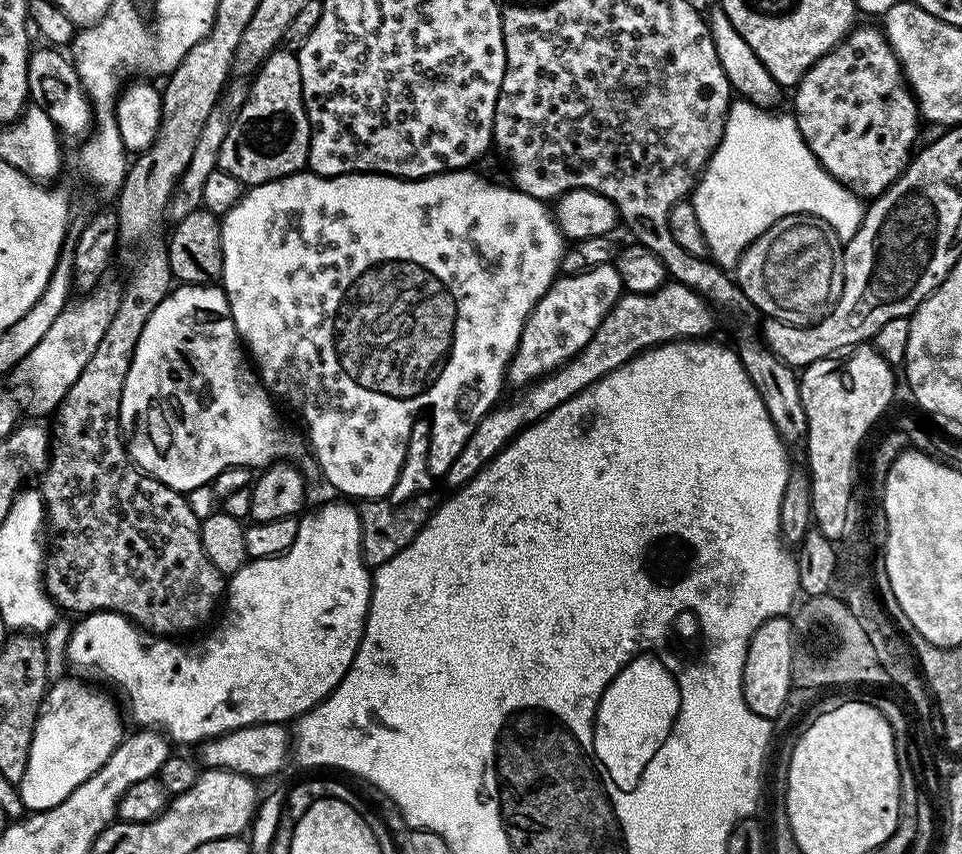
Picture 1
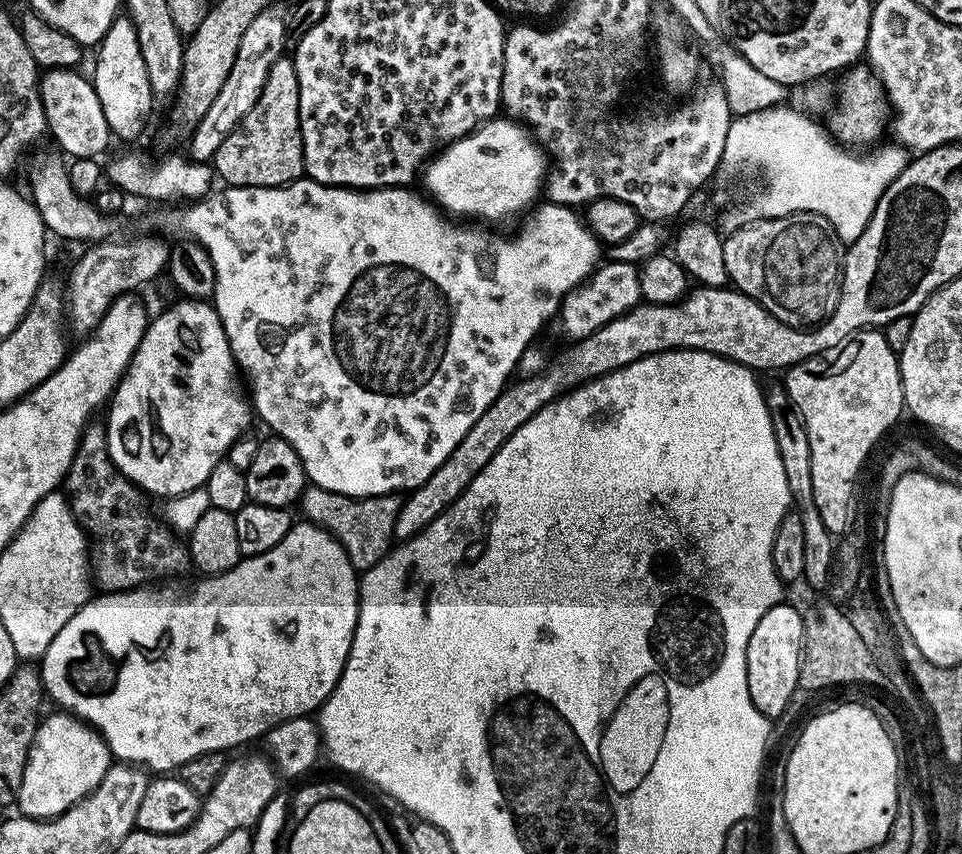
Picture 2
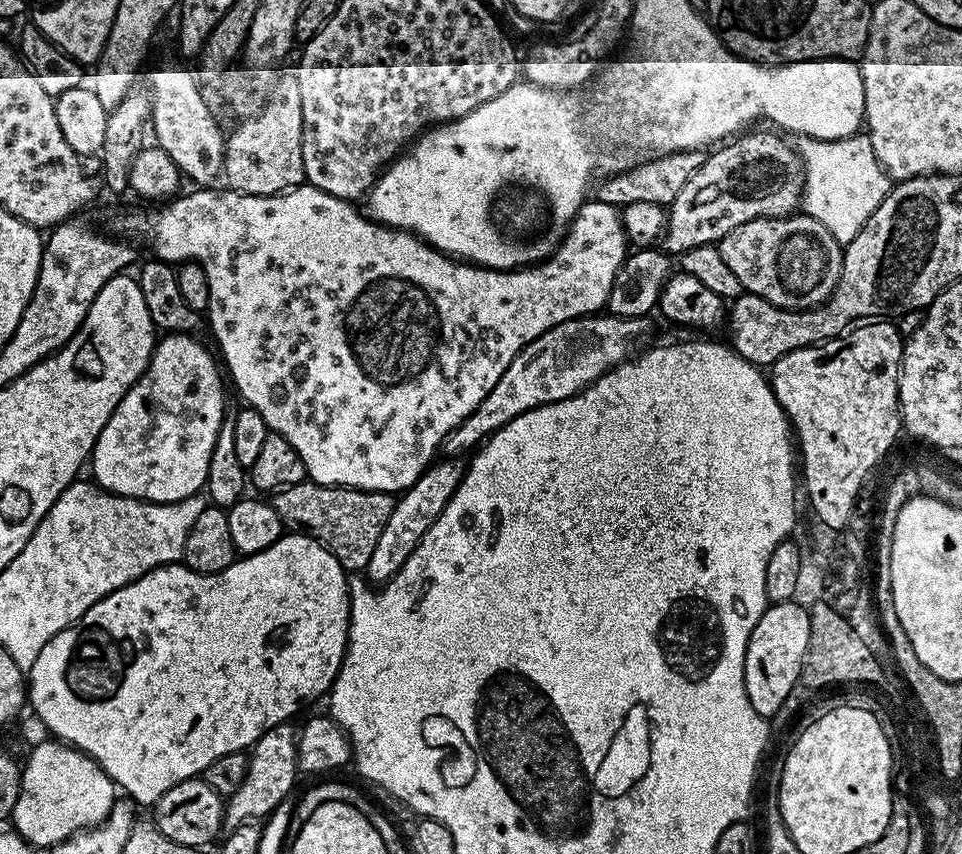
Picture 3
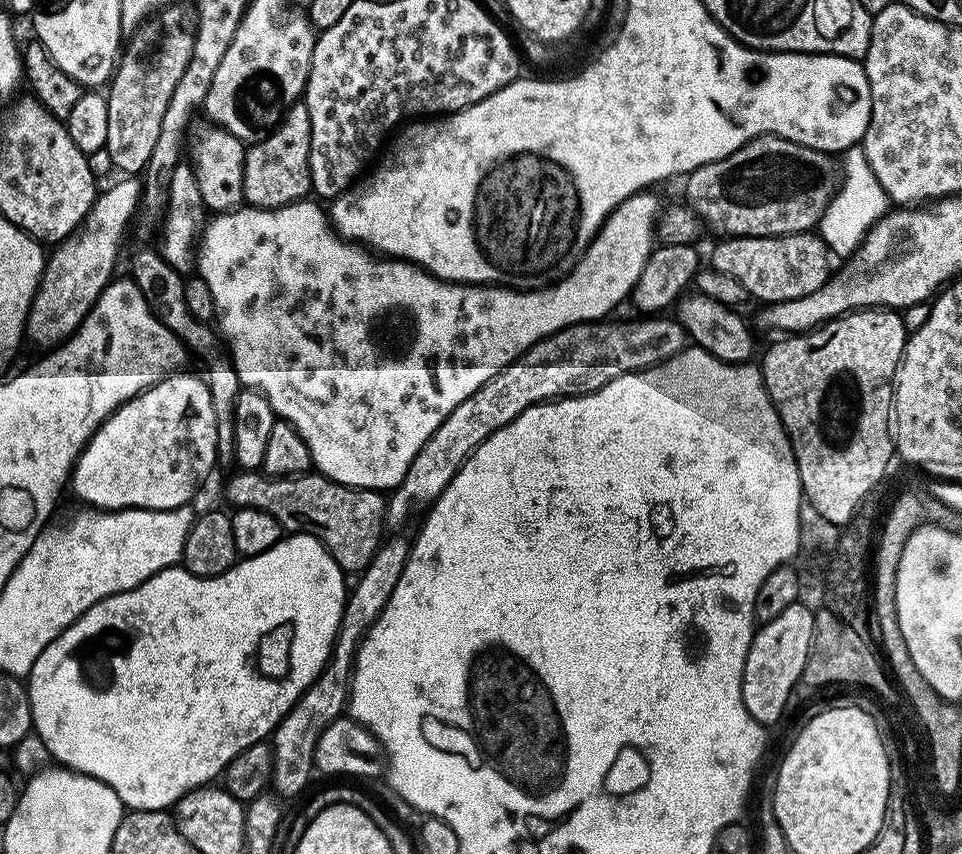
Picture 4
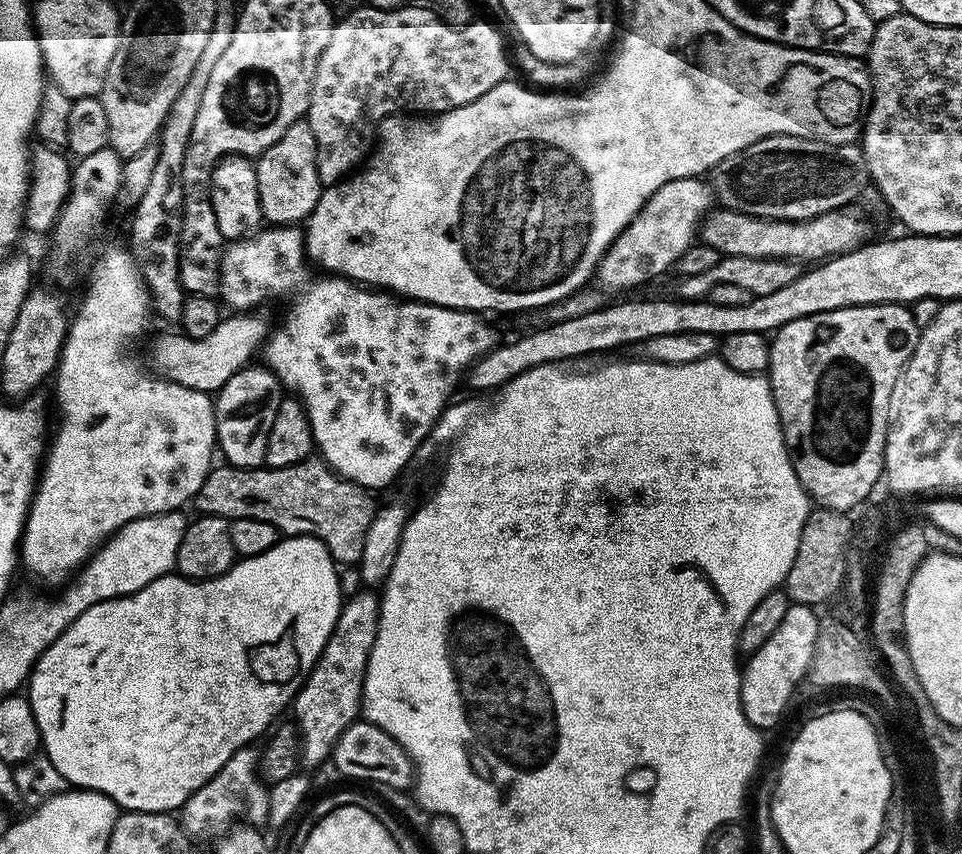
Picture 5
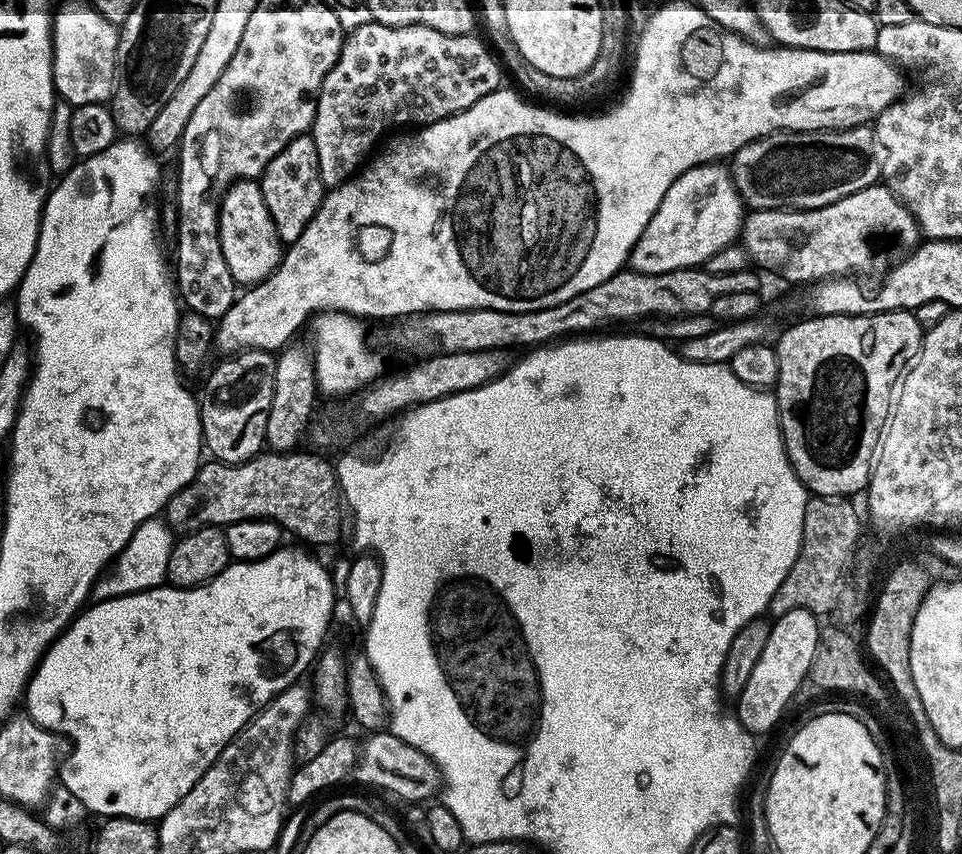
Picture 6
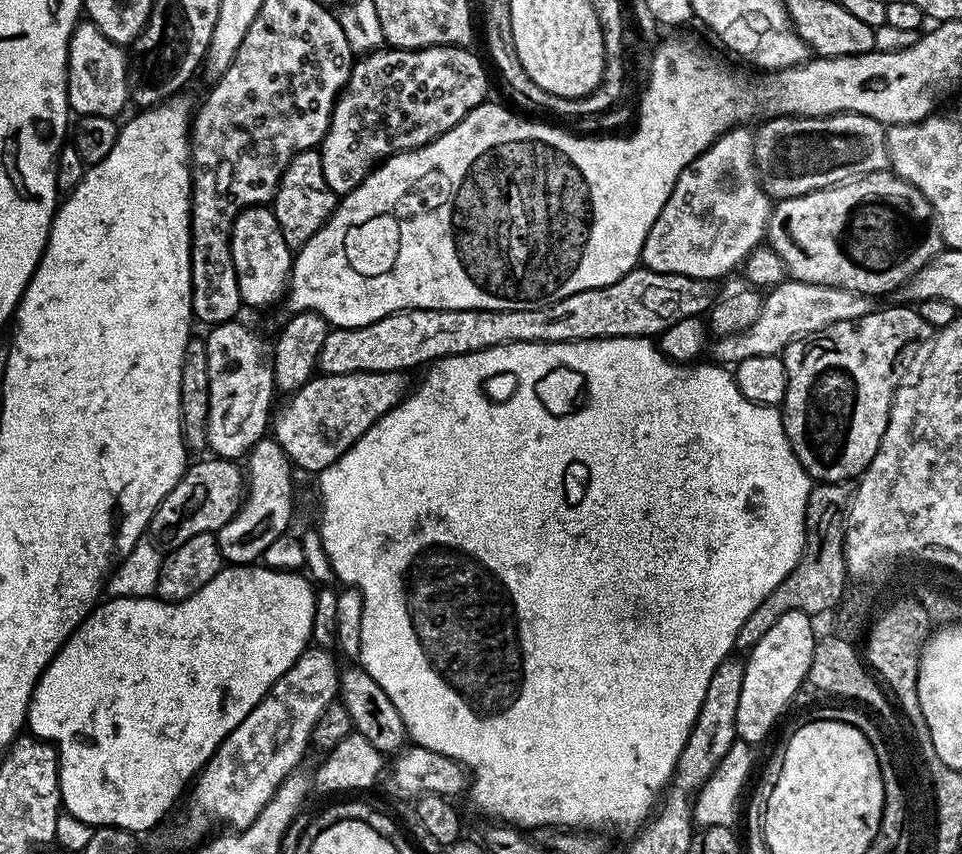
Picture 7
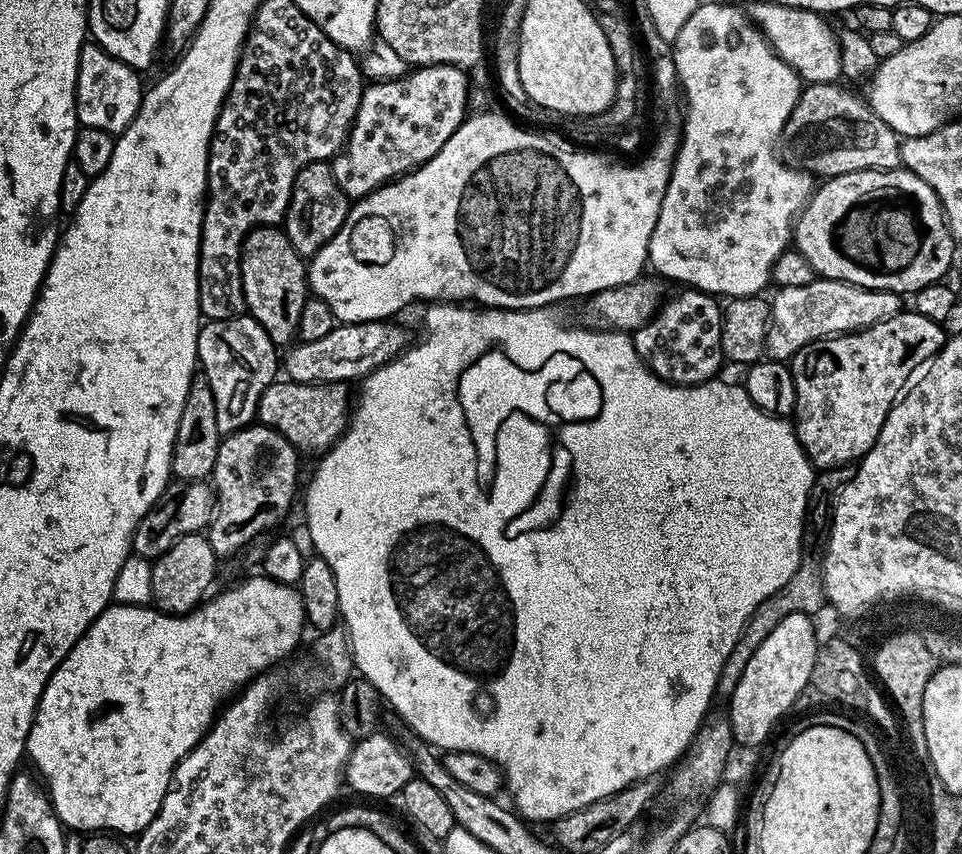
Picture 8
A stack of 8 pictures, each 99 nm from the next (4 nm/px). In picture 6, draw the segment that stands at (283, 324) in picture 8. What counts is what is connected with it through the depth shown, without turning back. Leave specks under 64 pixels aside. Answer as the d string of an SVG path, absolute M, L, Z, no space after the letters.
M235 180L226 190L220 203L220 241L222 258L226 258L226 266L230 266L230 274L237 285L261 284L280 265L282 241L274 226L274 218L270 218L270 210L266 210L266 198L262 198L262 190L256 180Z

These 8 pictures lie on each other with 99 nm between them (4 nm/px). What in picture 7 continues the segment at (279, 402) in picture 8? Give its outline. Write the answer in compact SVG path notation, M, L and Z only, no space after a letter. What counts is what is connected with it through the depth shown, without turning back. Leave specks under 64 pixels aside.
M351 372L333 376L317 374L306 382L306 386L291 393L281 408L279 405L270 424L271 435L282 446L293 465L296 463L304 472L322 473L338 462L338 458L342 458L342 454L346 454L346 450L350 450L350 446L354 446L354 442L358 442L358 438L362 438L370 426L377 424L390 409L397 408L406 399L410 391L406 377L404 372Z

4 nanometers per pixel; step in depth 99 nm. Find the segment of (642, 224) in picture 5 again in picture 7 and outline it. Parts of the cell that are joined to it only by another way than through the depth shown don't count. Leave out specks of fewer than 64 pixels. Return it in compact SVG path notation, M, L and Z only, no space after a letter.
M744 126L729 128L726 134L722 134L712 147L707 148L700 157L694 162L690 162L690 166L686 166L686 170L682 170L682 174L678 178L678 182L674 186L674 190L670 194L670 198L666 202L666 206L662 206L662 214L658 214L658 218L654 222L654 226L650 226L650 234L646 234L646 242L640 251L640 259L643 267L654 270L655 272L669 272L670 274L686 274L690 278L702 278L713 282L719 281L719 276L724 276L727 272L732 272L743 265L744 259L751 254L755 248L761 247L762 241L765 239L768 230L768 216L773 210L770 203L770 197L764 193L764 187L760 184L760 179L756 177L756 162L752 159L752 137L751 131Z

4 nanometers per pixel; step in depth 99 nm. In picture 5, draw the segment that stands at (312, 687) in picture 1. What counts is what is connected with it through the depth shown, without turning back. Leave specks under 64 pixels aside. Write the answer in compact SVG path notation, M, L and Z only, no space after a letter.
M284 536L277 539L266 554L237 559L229 572L215 576L213 580L187 580L179 574L169 574L142 586L142 590L134 594L90 606L86 614L79 616L41 654L26 684L26 695L38 722L42 752L69 785L106 794L121 809L130 812L172 812L183 808L184 803L207 780L214 778L214 774L230 762L238 749L249 747L256 742L252 740L258 739L264 731L267 733L277 723L276 715L283 708L285 711L296 699L296 693L310 674L314 662L318 662L334 630L334 622L338 622L342 595L340 576L336 571L338 565L321 540L313 536Z

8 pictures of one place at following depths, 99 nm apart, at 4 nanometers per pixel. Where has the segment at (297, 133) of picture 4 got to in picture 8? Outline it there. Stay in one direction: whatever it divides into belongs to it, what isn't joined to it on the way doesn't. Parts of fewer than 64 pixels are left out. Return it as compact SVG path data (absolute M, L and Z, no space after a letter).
M328 162L308 164L296 175L296 181L290 194L288 213L284 216L283 230L290 238L290 246L294 246L296 253L302 257L310 258L346 222L346 214L350 207L350 198L334 182L332 165Z

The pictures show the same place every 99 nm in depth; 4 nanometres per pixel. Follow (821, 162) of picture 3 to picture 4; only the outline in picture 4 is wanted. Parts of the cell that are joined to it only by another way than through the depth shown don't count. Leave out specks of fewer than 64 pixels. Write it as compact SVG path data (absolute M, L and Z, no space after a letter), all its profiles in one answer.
M863 147L849 148L842 156L840 189L822 214L818 235L833 257L851 257L852 253L860 249L865 234L884 217L889 208L889 198L882 190L878 178L874 178L874 170L870 170L870 162L866 158Z

